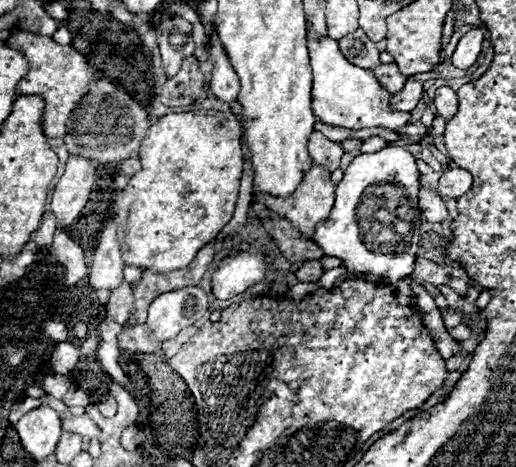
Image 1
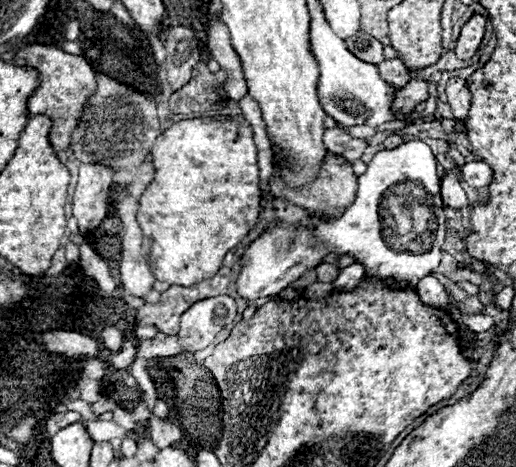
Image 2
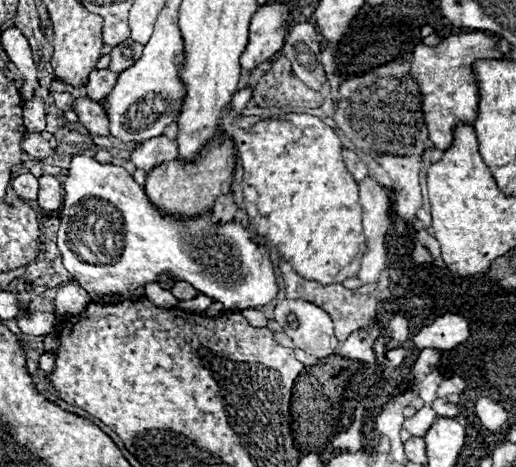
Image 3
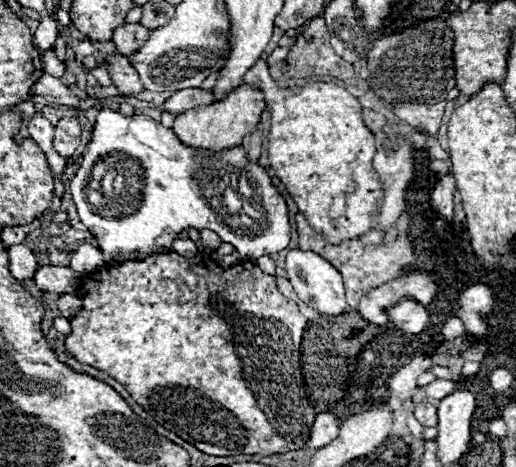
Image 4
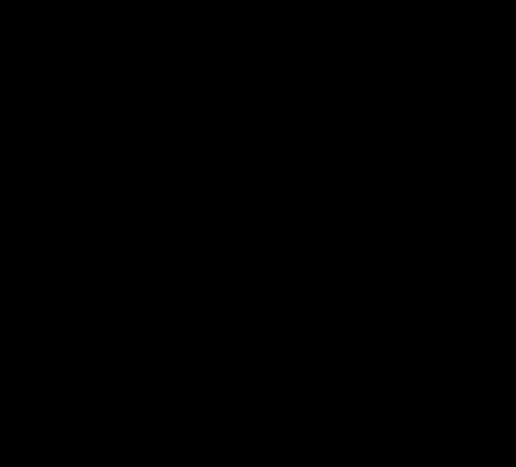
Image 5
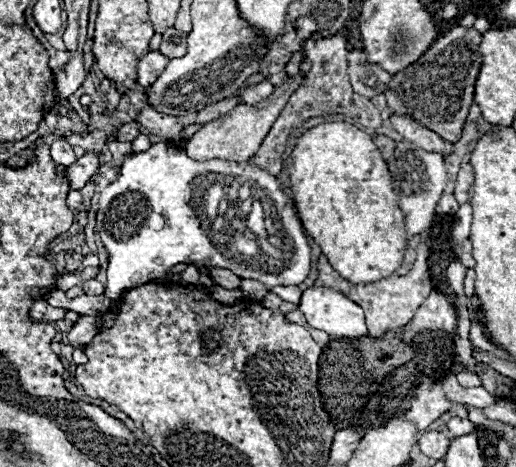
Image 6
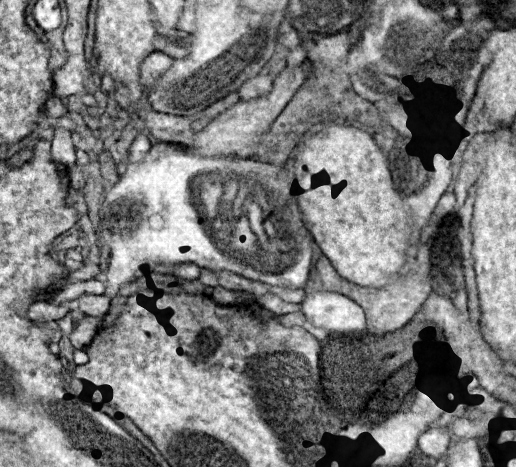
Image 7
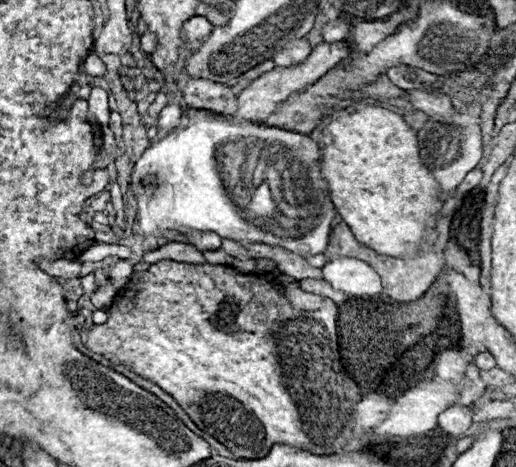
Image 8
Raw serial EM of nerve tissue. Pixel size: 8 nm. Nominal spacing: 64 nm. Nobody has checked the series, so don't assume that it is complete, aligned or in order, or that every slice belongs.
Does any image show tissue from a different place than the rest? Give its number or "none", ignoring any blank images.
none

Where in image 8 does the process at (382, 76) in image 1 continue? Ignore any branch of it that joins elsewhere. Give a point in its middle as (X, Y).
(196, 30)

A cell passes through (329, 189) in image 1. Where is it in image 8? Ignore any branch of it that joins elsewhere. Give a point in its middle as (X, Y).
(256, 103)

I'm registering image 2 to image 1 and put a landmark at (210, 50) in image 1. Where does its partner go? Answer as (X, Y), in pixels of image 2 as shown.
(218, 55)

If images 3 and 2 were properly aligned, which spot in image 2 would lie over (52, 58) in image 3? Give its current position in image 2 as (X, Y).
(437, 46)

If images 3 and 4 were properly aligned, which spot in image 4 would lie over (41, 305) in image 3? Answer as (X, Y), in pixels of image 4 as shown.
(55, 264)

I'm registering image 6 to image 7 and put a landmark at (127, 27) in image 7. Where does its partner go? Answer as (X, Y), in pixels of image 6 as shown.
(127, 27)

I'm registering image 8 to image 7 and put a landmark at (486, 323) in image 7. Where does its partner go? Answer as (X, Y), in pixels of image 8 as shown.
(498, 301)

